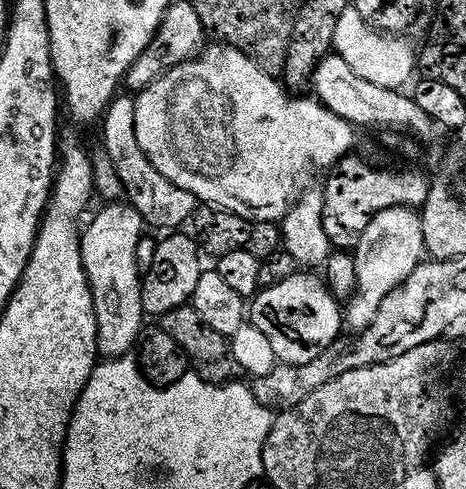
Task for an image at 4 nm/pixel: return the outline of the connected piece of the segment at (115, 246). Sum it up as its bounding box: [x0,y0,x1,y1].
[80,203,146,359]

